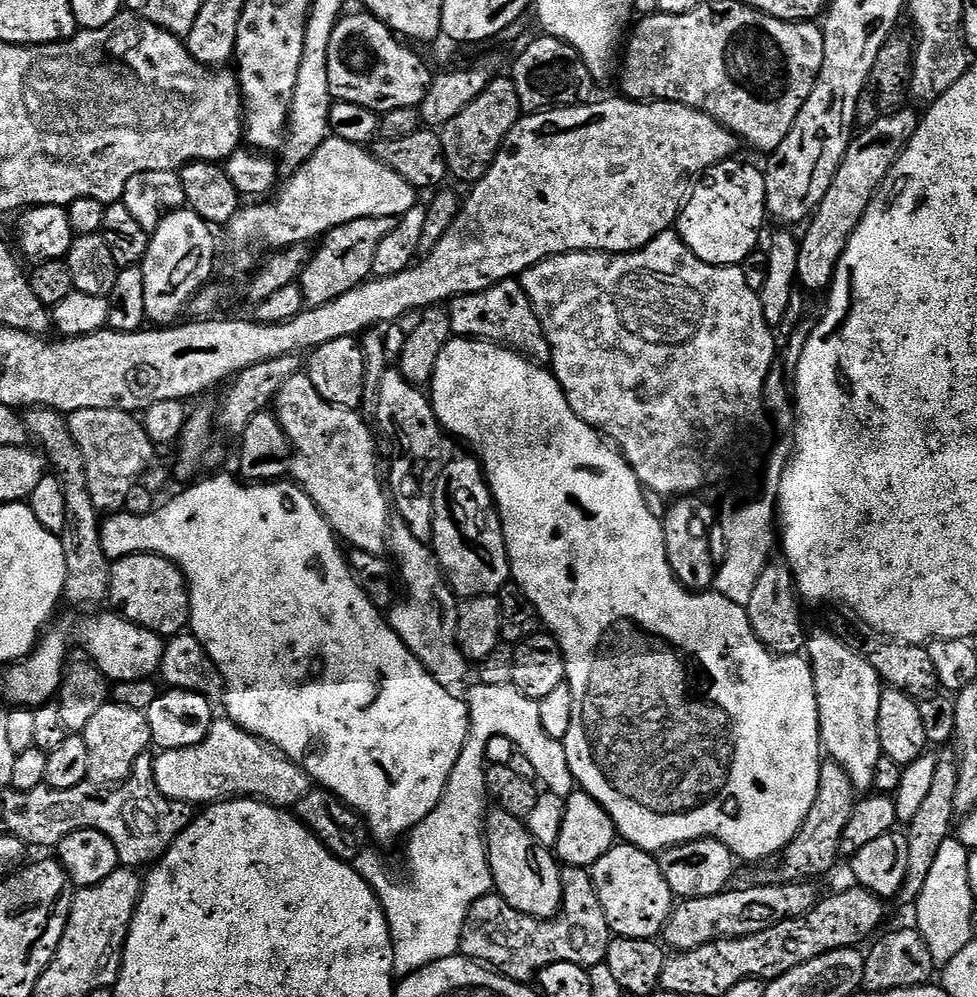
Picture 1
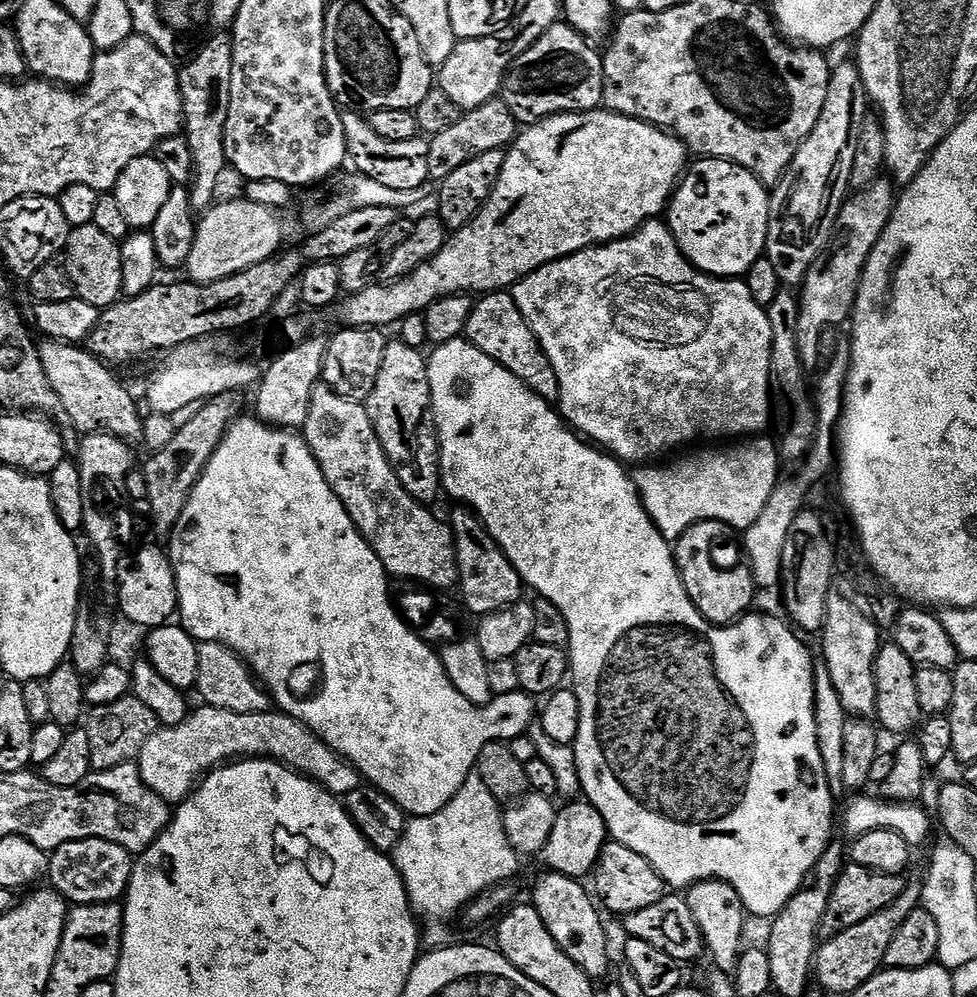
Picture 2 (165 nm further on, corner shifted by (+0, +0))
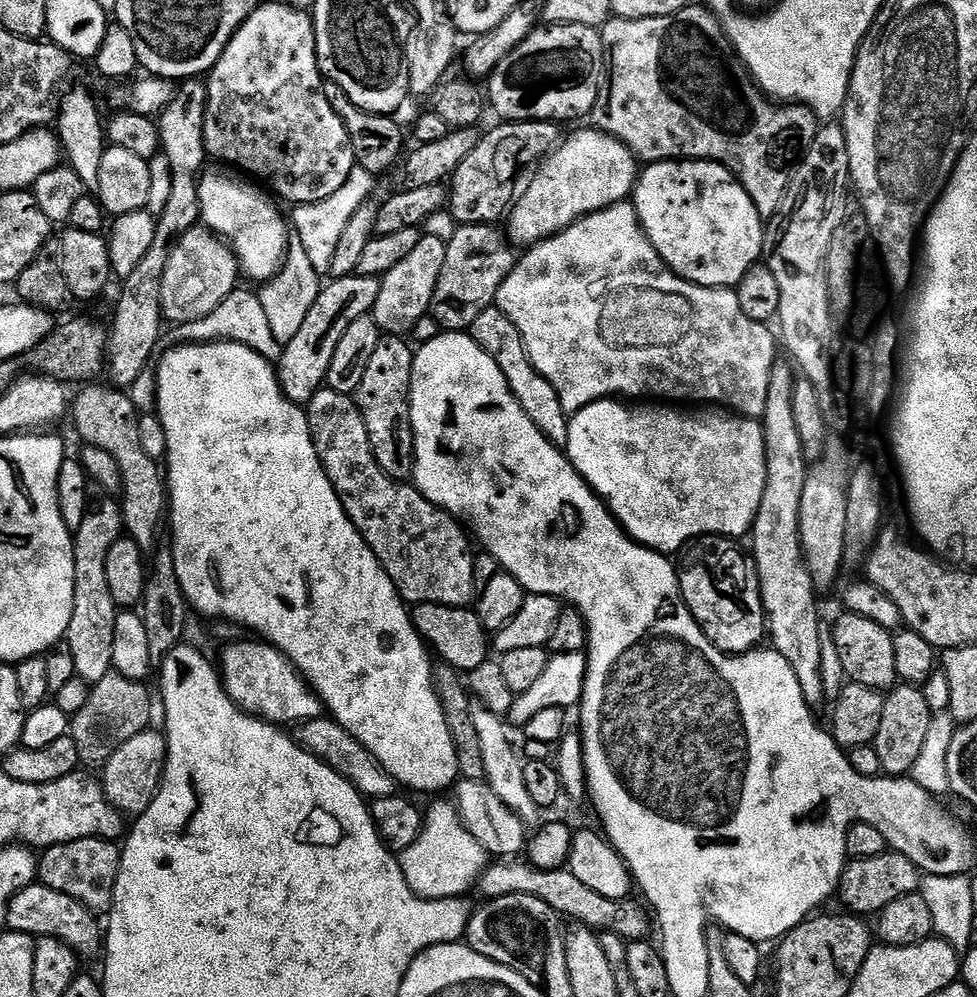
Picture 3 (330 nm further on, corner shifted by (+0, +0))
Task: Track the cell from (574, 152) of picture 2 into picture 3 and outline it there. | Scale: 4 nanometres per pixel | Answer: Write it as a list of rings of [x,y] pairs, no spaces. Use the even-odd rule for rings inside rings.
[[[587,126],[581,132],[565,139],[555,152],[544,157],[542,163],[535,169],[536,177],[528,184],[524,193],[519,193],[518,199],[511,205],[506,216],[506,235],[513,245],[531,246],[540,241],[566,230],[583,216],[592,212],[601,212],[615,204],[623,204],[636,191],[636,182],[642,171],[636,155],[618,138],[600,131],[595,126]]]

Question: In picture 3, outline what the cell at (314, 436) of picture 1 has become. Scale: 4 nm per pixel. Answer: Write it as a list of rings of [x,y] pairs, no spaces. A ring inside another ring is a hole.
[[[323,387],[306,405],[312,440],[324,463],[326,474],[336,488],[344,509],[352,524],[362,534],[370,550],[380,560],[386,574],[396,583],[400,599],[415,606],[424,603],[440,603],[463,608],[473,603],[476,595],[476,560],[468,545],[470,536],[459,520],[430,503],[411,483],[387,476],[374,458],[372,443],[366,430],[364,415],[357,408],[352,396],[338,394],[333,388]]]

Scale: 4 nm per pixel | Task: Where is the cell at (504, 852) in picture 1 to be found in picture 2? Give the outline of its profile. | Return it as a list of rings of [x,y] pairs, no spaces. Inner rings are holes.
[[[544,870],[541,873],[532,888],[530,904],[540,915],[542,922],[546,922],[546,930],[550,930],[550,938],[558,942],[560,949],[583,970],[585,976],[597,978],[596,976],[606,975],[608,936],[604,933],[603,922],[600,921],[602,912],[597,901],[590,895],[587,887],[584,889],[580,885],[579,879],[563,876],[560,872],[551,870]]]

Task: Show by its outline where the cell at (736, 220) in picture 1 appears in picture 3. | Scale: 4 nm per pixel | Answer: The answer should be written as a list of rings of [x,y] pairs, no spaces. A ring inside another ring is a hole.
[[[681,160],[679,162],[652,162],[641,171],[637,182],[636,191],[634,193],[634,203],[636,205],[636,213],[640,219],[640,224],[644,227],[644,232],[650,238],[650,242],[654,246],[654,250],[658,250],[658,254],[663,258],[665,264],[672,269],[676,275],[689,280],[691,284],[697,284],[703,288],[731,288],[735,289],[742,277],[765,255],[764,252],[764,228],[765,221],[761,220],[758,210],[754,206],[754,202],[750,198],[750,194],[739,184],[736,177],[732,175],[728,169],[721,164],[713,164],[710,160]]]

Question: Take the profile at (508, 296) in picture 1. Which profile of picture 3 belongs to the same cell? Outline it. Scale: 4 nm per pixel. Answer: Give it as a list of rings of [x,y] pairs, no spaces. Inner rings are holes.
[[[493,306],[478,314],[478,322],[474,322],[470,335],[478,342],[478,346],[482,346],[482,350],[486,350],[486,354],[490,354],[490,358],[494,358],[494,362],[498,362],[502,374],[508,379],[514,398],[518,398],[522,410],[526,410],[534,426],[542,430],[542,434],[550,443],[557,446],[567,445],[569,413],[562,410],[562,402],[554,386],[550,386],[548,379],[530,362],[524,340],[520,336],[520,331],[514,326],[514,322],[506,318],[503,310]]]

